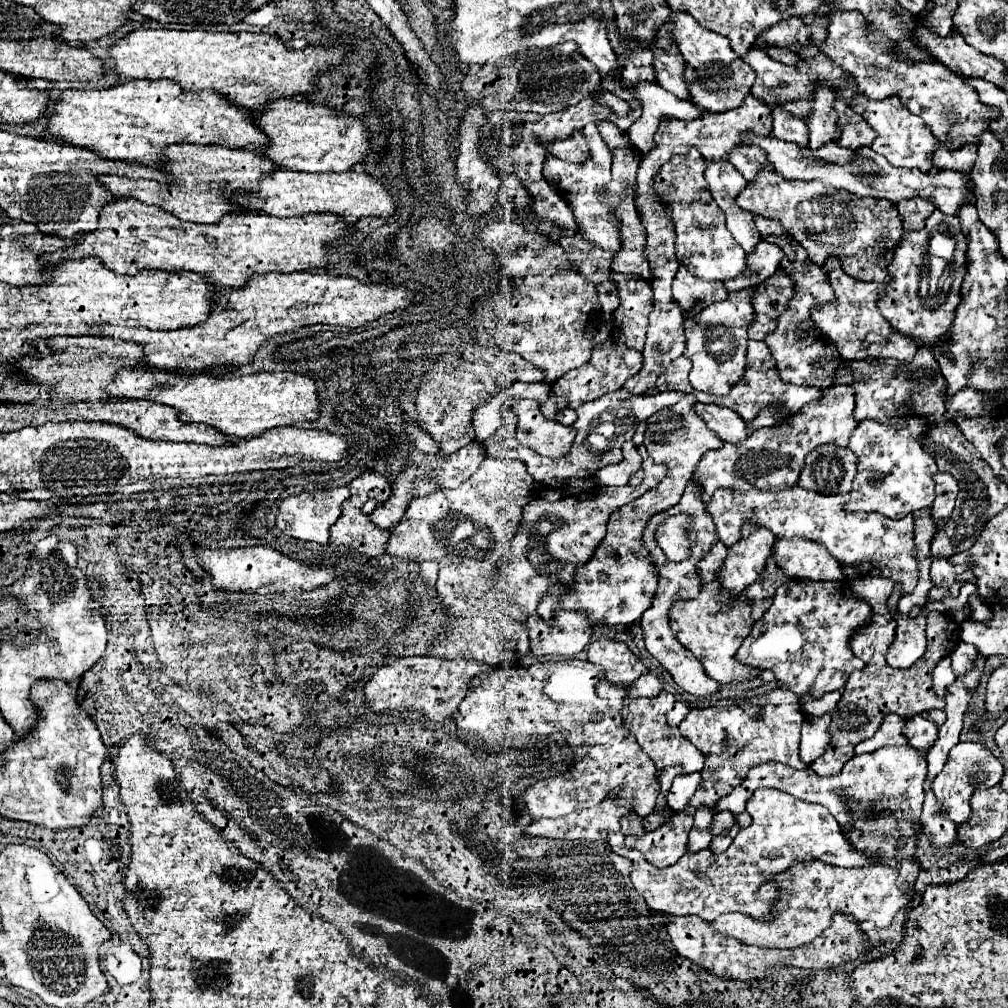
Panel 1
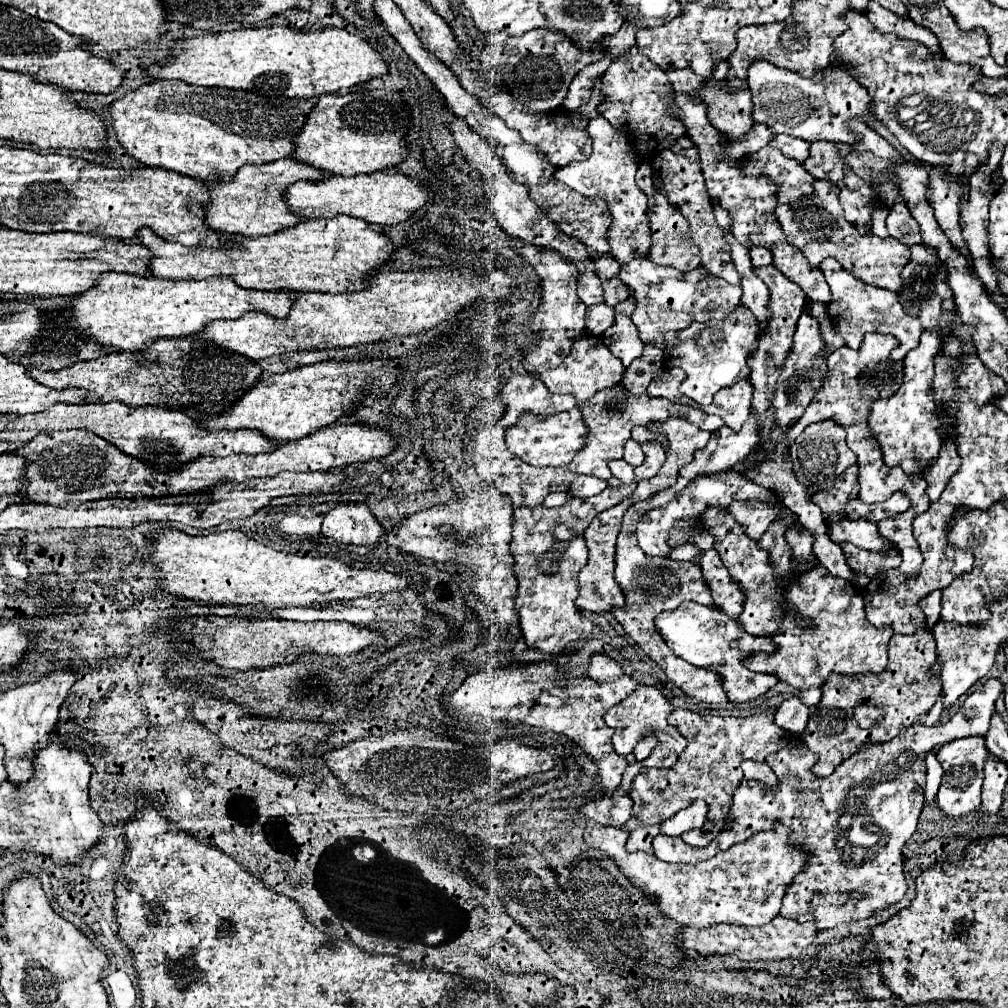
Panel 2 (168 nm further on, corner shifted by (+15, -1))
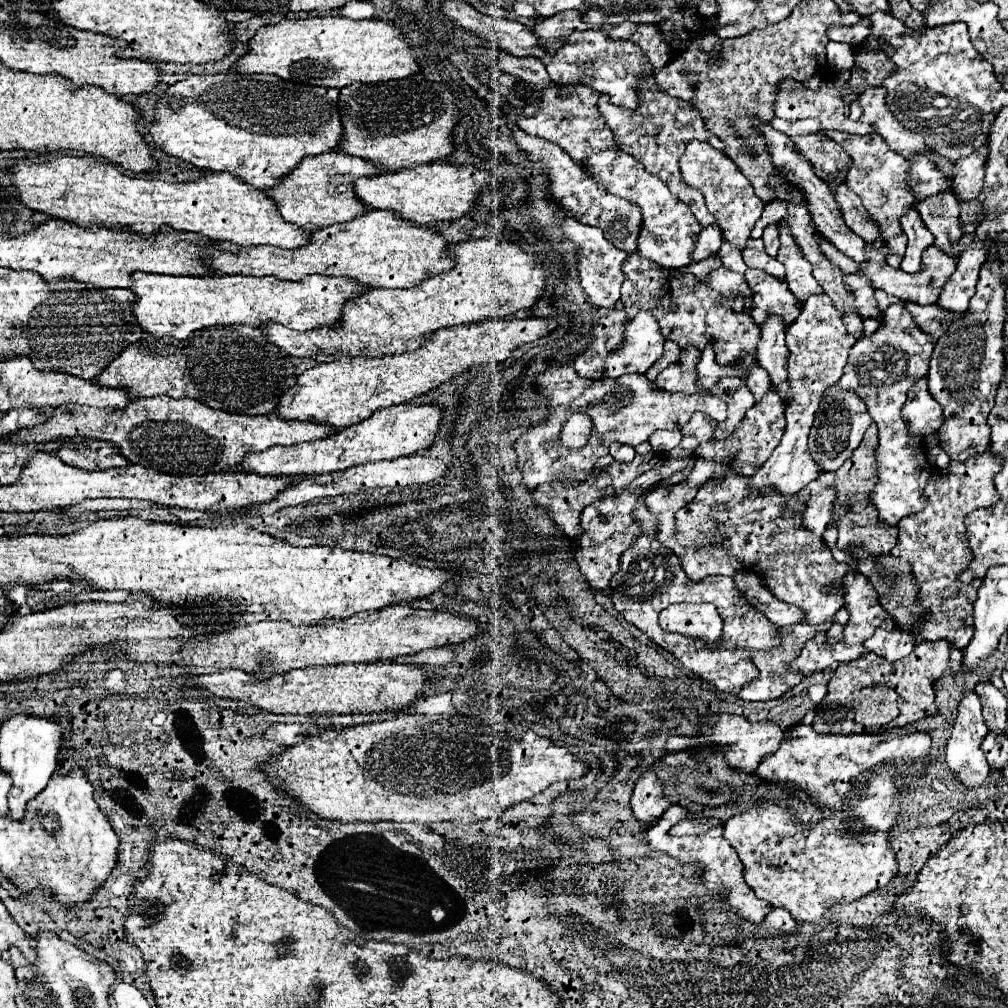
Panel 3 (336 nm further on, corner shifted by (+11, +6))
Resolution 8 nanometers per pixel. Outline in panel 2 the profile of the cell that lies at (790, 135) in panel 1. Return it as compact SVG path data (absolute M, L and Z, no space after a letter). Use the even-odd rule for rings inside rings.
M774 135L772 141L768 143L774 149L780 149L786 157L796 159L796 161L804 161L808 157L808 141L804 139L796 139L790 135Z

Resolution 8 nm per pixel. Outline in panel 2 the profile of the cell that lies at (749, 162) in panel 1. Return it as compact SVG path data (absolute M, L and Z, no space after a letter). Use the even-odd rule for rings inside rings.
M762 147L760 151L748 155L740 161L744 175L764 175L776 183L778 203L792 203L802 195L812 193L814 177L794 159L784 157L778 149Z

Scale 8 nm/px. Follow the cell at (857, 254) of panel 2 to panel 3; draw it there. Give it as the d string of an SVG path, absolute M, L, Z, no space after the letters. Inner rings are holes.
M824 238L820 240L820 248L822 252L832 260L836 262L846 274L854 274L854 272L860 272L864 276L868 276L874 284L874 288L882 288L886 290L888 294L892 296L898 296L900 300L910 300L914 304L920 304L920 306L930 306L930 304L936 304L936 300L940 298L940 292L944 288L944 284L948 282L948 276L952 276L952 272L956 270L956 262L954 258L946 256L944 252L940 252L936 246L930 246L924 250L924 256L922 256L922 270L918 274L906 274L902 272L900 268L892 268L886 264L884 260L884 254L882 254L882 244L876 242L874 246L868 244L866 248L866 254L868 254L868 262L862 262L862 264L856 264L854 260L850 260L848 256L844 256L842 252L836 250L834 244L828 244Z

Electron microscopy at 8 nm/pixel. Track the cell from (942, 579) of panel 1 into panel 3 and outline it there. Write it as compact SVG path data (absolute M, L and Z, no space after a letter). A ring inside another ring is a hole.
M986 450L982 456L972 456L966 462L950 462L940 473L934 471L924 496L928 500L926 508L906 516L898 524L898 544L892 548L892 556L904 558L912 564L914 578L920 586L920 602L930 608L922 628L916 628L926 640L948 640L954 648L964 650L968 640L972 640L972 604L976 602L980 580L972 584L960 584L958 576L972 562L972 550L968 548L964 516L982 506L992 506L998 496L994 488L994 476L1000 472L1000 456ZM904 530L908 536L904 536Z

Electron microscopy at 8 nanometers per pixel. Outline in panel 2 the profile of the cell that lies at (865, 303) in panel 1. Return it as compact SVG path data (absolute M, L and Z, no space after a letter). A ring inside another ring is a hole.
M828 257L820 263L820 271L832 291L832 301L828 303L828 317L832 317L832 323L836 323L836 333L840 337L844 337L848 347L856 349L860 345L864 333L894 335L898 339L898 347L896 347L896 351L892 351L892 359L904 359L904 355L908 351L912 351L912 347L916 347L916 343L920 341L920 335L922 335L922 327L916 319L912 319L910 315L904 313L904 309L898 301L898 293L892 293L892 291L886 291L880 287L872 287L872 285L856 279L852 273L844 271L840 267L840 263L832 257Z

